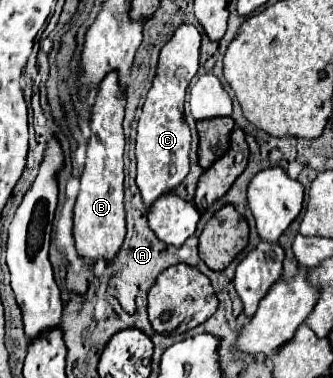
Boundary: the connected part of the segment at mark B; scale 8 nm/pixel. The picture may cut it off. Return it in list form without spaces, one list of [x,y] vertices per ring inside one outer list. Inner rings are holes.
[[[115,71],[107,73],[99,83],[99,93],[95,105],[91,109],[91,137],[87,141],[87,161],[81,173],[81,187],[75,203],[73,215],[73,237],[81,257],[89,257],[97,261],[99,257],[111,261],[119,251],[123,237],[125,237],[125,209],[123,209],[123,155],[125,155],[125,131],[123,131],[123,117],[125,117],[125,87],[119,83],[119,75]]]

